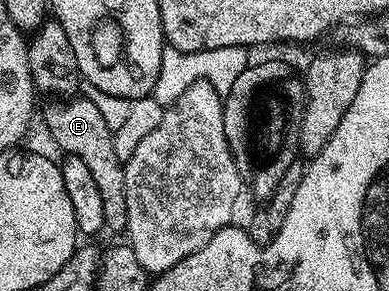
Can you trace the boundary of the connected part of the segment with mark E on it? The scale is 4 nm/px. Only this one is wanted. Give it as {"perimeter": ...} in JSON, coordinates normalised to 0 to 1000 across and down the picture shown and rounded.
{"perimeter":[[[185,330],[170,344],[123,347],[123,364],[105,378],[111,419],[131,457],[131,474],[162,512],[165,533],[193,529],[239,591],[239,619],[260,660],[260,704],[270,725],[267,780],[280,794],[324,794],[326,718],[321,715],[321,557],[301,543],[293,519],[290,450],[270,426],[260,381],[237,344],[211,330]]]}

